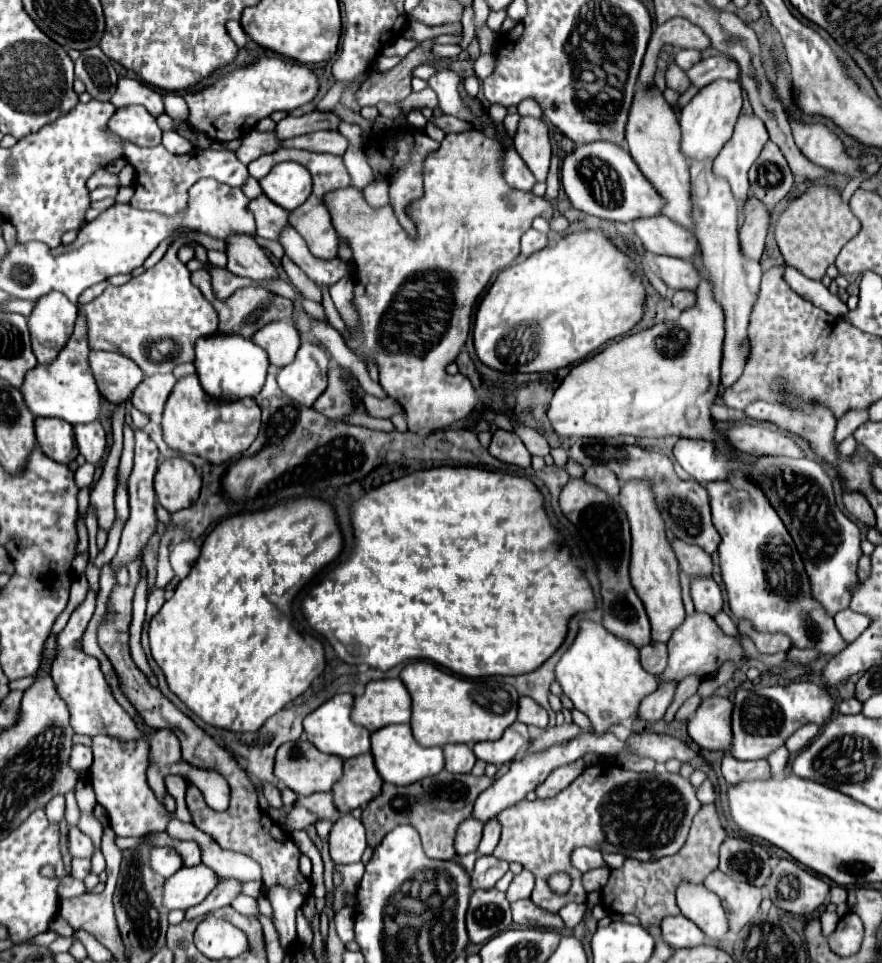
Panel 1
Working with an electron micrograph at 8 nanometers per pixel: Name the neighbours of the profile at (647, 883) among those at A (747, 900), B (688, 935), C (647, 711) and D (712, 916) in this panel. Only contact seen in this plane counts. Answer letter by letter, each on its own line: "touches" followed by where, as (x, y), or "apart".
A: touches (708, 874)
B: touches (668, 916)
C: apart
D: touches (676, 890)

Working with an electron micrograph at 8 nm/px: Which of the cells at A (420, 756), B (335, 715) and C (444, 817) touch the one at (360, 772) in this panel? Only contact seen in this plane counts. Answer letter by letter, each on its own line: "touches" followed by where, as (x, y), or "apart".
A: touches (375, 766)
B: touches (356, 754)
C: touches (375, 797)

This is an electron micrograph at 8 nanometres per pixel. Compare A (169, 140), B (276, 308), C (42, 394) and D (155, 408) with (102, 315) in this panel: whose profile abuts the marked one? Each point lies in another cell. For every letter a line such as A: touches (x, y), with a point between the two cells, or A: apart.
A: apart
B: touches (207, 300)
C: touches (87, 328)
D: touches (158, 373)

